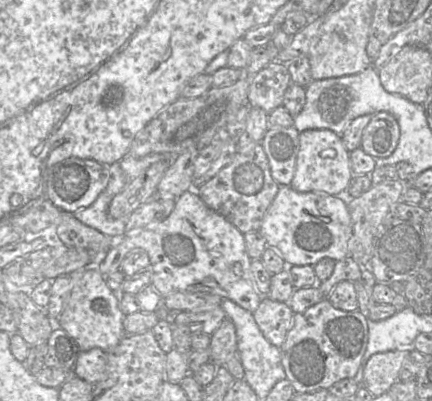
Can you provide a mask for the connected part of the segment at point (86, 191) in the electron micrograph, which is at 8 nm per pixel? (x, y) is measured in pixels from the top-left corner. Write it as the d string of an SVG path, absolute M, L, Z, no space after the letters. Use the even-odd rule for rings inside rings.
M70 157L58 162L50 169L46 182L46 198L60 210L75 213L92 205L107 187L109 179L109 165L92 159Z

